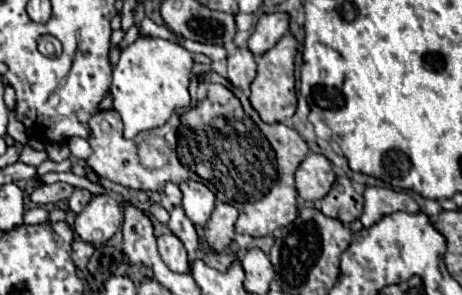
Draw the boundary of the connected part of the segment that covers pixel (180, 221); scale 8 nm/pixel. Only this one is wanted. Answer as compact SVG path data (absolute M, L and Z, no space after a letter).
M175 206L171 212L169 212L169 222L167 222L169 230L185 244L187 252L189 252L189 262L195 260L195 252L197 252L197 232L195 232L195 226L193 222L185 216L183 208L181 206Z

